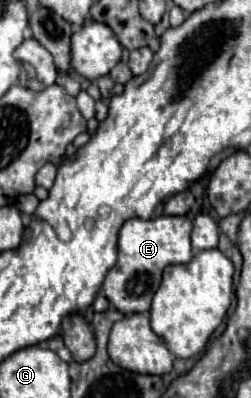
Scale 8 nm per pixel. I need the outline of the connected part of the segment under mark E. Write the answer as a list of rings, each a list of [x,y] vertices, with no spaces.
[[[161,215],[157,219],[129,219],[119,231],[119,257],[115,267],[103,281],[103,295],[121,313],[141,313],[151,309],[151,299],[161,283],[161,273],[167,265],[187,263],[193,257],[191,251],[191,219]]]

